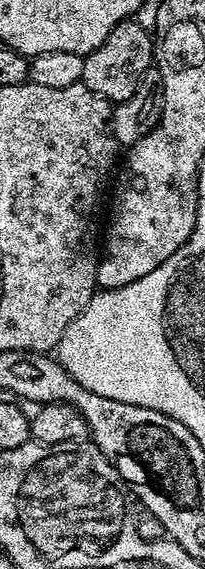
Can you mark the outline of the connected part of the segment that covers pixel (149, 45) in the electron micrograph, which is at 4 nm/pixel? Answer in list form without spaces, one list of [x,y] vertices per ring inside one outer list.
[[[134,20],[122,22],[113,28],[113,32],[109,32],[109,36],[105,36],[105,44],[101,44],[101,48],[84,57],[82,83],[107,102],[124,102],[133,96],[133,92],[137,92],[137,84],[141,84],[145,72],[152,69],[154,57],[152,31]]]

